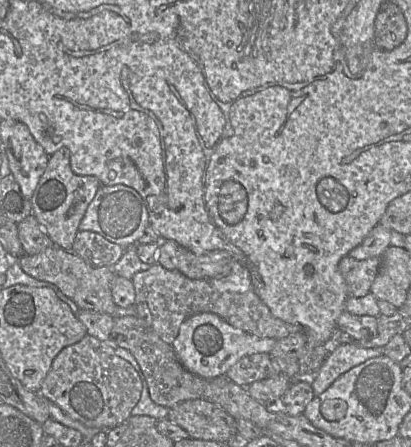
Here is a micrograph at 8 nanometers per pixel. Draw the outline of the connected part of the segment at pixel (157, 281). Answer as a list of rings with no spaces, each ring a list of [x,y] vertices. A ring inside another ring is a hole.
[[[236,262],[229,264],[228,274],[209,279],[191,279],[156,263],[148,270],[136,273],[131,281],[135,290],[135,304],[145,303],[148,306],[153,331],[170,345],[178,336],[181,324],[201,313],[216,314],[232,327],[258,338],[281,339],[303,331],[301,325],[284,322],[272,315],[256,294],[250,272],[243,270]]]

